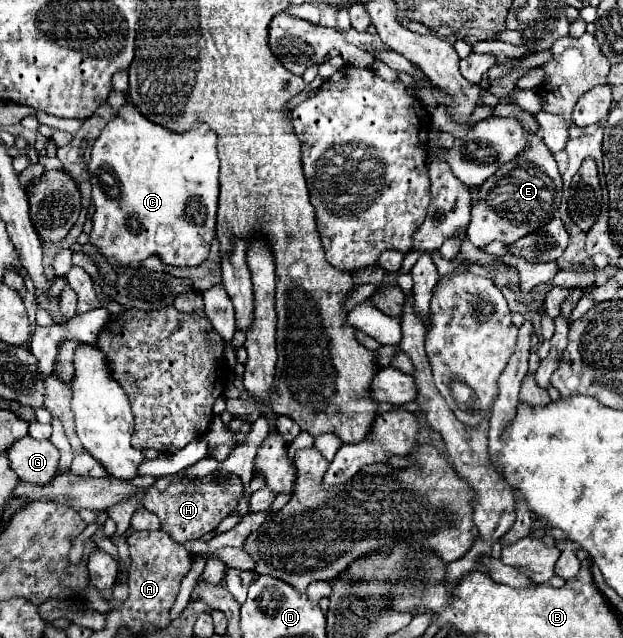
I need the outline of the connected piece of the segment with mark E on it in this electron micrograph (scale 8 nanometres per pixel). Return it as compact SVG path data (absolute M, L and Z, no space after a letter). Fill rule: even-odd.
M533 135L533 143L521 155L517 155L513 163L505 163L505 167L501 167L479 187L479 201L471 211L467 239L475 247L483 249L491 241L511 245L517 239L541 229L547 223L547 217L551 221L559 211L561 187L563 181L549 147L541 137Z

